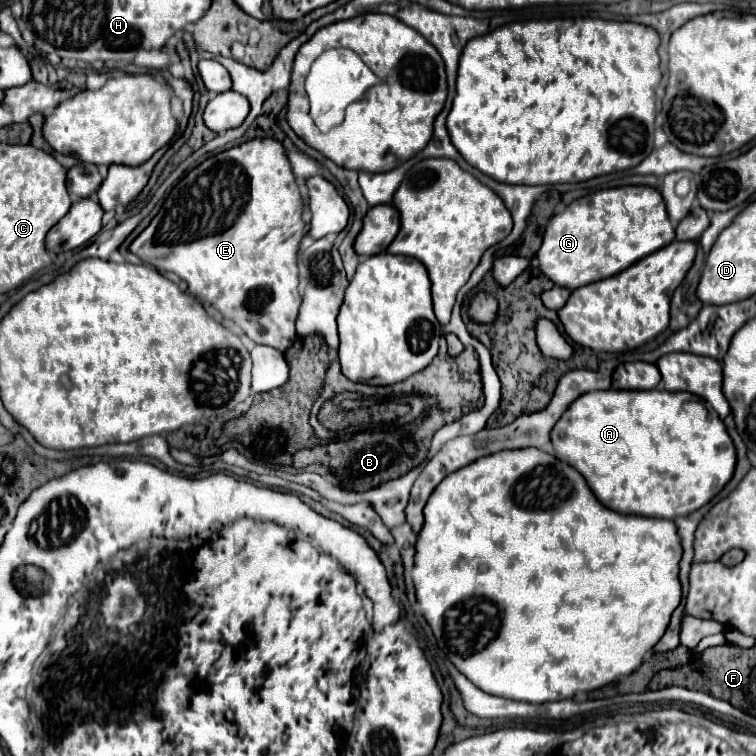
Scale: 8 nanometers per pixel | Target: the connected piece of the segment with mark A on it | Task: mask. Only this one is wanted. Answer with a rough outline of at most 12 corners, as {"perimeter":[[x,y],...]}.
{"perimeter":[[690,392],[574,400],[554,456],[604,506],[688,516],[736,448]]}

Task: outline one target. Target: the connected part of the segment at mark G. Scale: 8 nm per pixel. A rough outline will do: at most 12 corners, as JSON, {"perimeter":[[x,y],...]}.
{"perimeter":[[652,186],[584,196],[536,254],[558,286],[616,276],[674,240]]}

